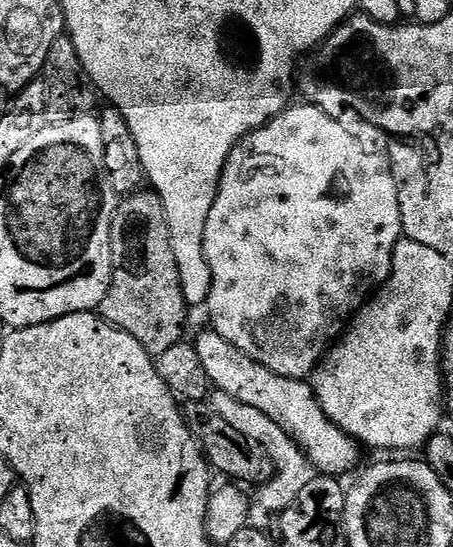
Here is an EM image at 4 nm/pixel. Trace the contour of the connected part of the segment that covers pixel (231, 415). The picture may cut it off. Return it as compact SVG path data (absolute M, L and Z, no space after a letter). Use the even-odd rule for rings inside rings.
M219 391L213 393L212 411L215 416L224 418L224 422L228 422L234 429L240 430L240 434L244 434L244 438L248 438L255 449L260 450L272 469L268 479L257 489L257 492L259 491L258 500L256 496L257 507L259 504L264 511L274 512L274 514L288 510L288 506L296 502L300 490L304 490L304 486L308 486L308 482L316 475L305 452L287 432L280 430L280 426L272 422L272 418L268 418L268 414L260 414L260 410L252 410L252 406L244 406L228 398L228 394Z

